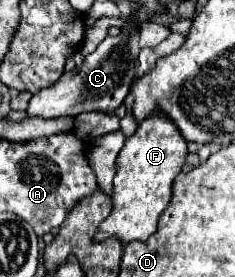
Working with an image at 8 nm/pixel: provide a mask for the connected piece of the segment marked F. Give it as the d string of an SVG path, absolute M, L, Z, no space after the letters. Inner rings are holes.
M148 116L146 120L142 120L136 132L126 138L122 150L116 156L112 212L100 224L94 242L102 242L106 238L118 238L122 244L148 240L150 234L156 232L158 218L172 198L172 182L176 174L180 174L186 154L186 140L168 118Z

